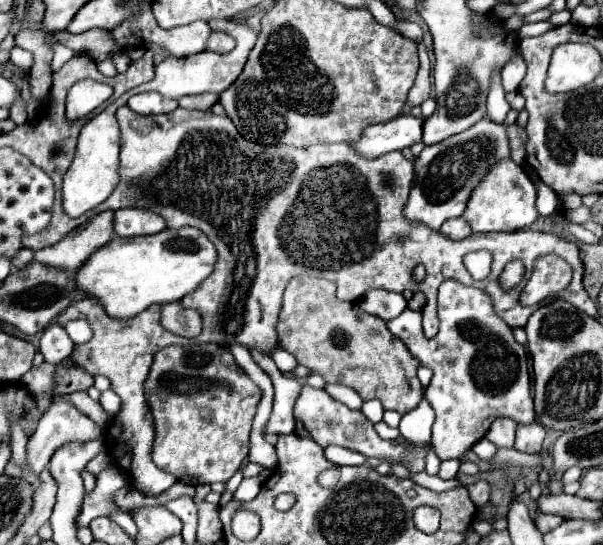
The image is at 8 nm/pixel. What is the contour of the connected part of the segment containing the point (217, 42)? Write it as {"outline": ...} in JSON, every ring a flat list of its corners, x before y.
{"outline":[[213,33,213,35,211,35,211,41,209,41,209,49,211,49,211,51,217,51,217,53,229,53,233,47,235,47,233,37,223,35,223,33]]}

